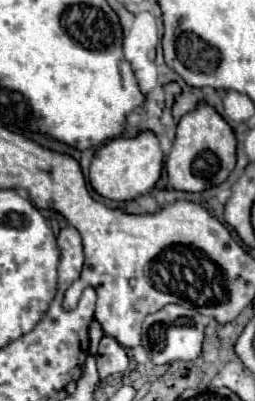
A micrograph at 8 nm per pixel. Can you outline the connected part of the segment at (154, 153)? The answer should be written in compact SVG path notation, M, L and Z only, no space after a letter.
M146 129L130 139L118 137L118 139L104 143L94 153L88 179L90 179L90 185L94 187L94 191L100 193L102 197L108 197L114 201L128 201L128 199L148 193L156 185L156 181L160 179L160 173L162 173L162 159L164 159L164 155L162 155L158 137Z

